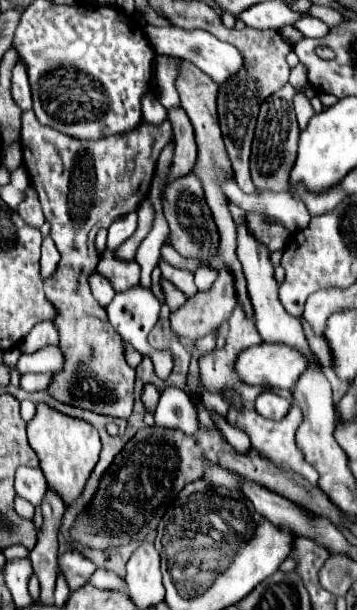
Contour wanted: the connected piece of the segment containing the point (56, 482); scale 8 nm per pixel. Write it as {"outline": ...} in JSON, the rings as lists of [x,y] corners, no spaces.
{"outline":[[[41,403],[37,405],[37,413],[33,421],[27,425],[27,437],[29,437],[29,445],[39,457],[39,467],[45,473],[49,489],[63,499],[65,507],[69,507],[83,493],[85,483],[93,467],[97,465],[99,451],[101,451],[99,433],[89,423],[61,415]]]}

